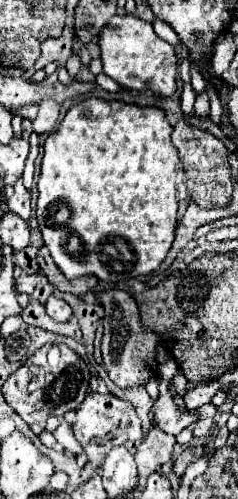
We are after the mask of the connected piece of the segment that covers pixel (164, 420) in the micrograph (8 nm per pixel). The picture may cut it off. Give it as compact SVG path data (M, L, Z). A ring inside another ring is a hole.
M159 375L159 397L153 403L153 425L161 427L165 433L177 435L181 429L193 425L197 421L197 411L181 411L173 395L169 393L169 379Z

